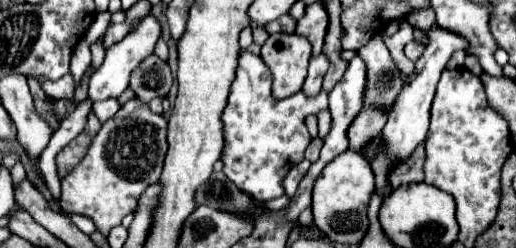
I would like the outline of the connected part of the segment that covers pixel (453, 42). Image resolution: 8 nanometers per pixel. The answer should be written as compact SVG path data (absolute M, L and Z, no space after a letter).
M433 24L427 30L427 44L425 44L425 52L421 54L421 58L415 62L415 70L405 76L403 86L397 94L397 100L393 102L391 110L389 110L389 120L381 132L383 142L381 142L381 156L377 156L377 162L373 162L371 166L375 168L375 184L377 188L385 194L389 194L387 184L385 184L385 168L389 168L389 164L393 164L393 160L405 160L411 156L411 152L417 148L417 144L421 144L427 136L427 128L429 128L429 108L431 108L431 100L435 96L435 88L439 82L441 72L445 70L445 64L449 62L451 54L455 50L469 50L469 40L463 38L461 34L455 34L451 30L445 30L437 24Z

